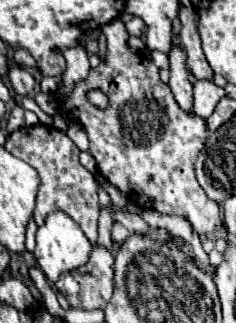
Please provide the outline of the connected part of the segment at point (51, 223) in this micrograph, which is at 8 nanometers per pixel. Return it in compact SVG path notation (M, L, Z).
M54 211L50 213L44 223L38 227L36 231L36 249L34 249L34 257L38 261L38 265L42 267L44 275L48 277L48 281L58 281L60 273L64 271L72 271L80 265L84 265L84 261L88 261L88 255L90 255L90 241L86 239L86 235L82 233L80 225L70 217L66 215L64 211Z

